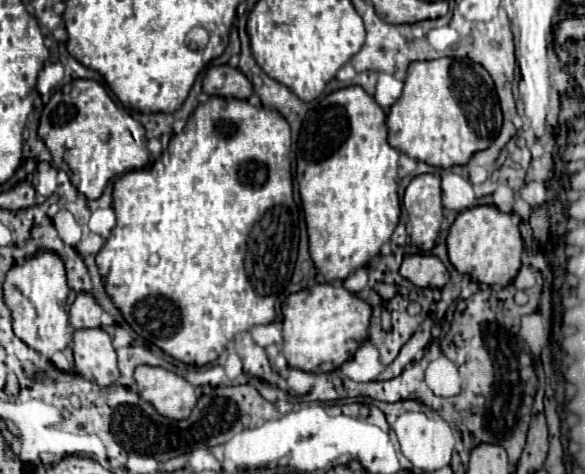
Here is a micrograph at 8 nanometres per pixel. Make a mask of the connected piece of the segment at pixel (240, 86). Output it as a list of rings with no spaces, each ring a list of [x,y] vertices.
[[[213,66],[203,76],[203,92],[209,96],[247,100],[253,94],[251,82],[231,66]]]

